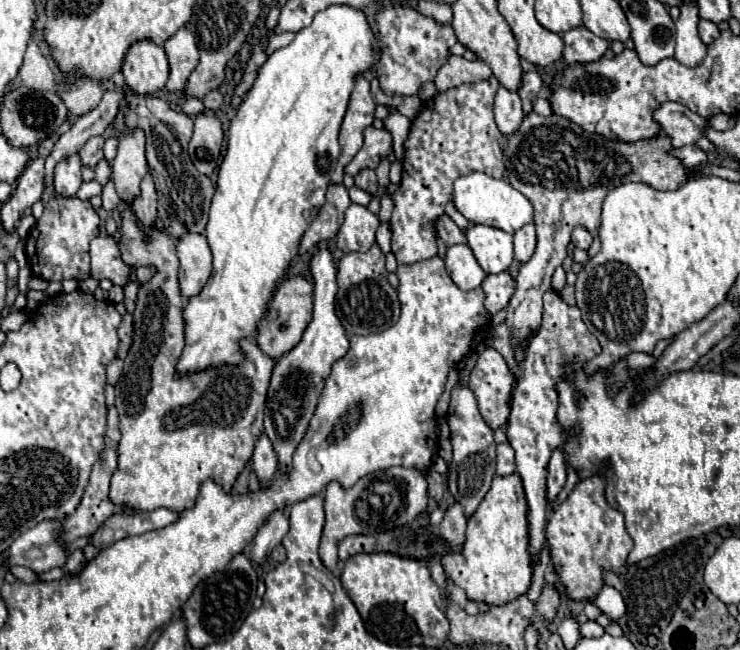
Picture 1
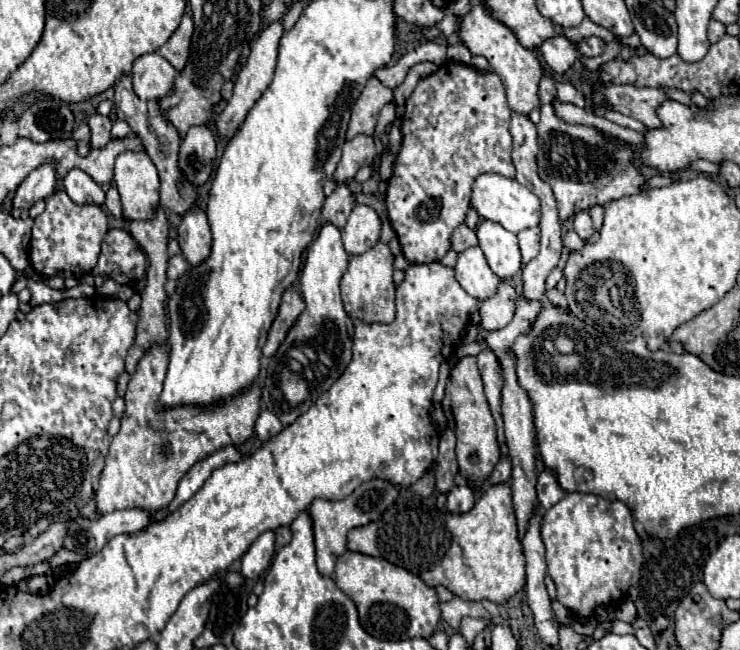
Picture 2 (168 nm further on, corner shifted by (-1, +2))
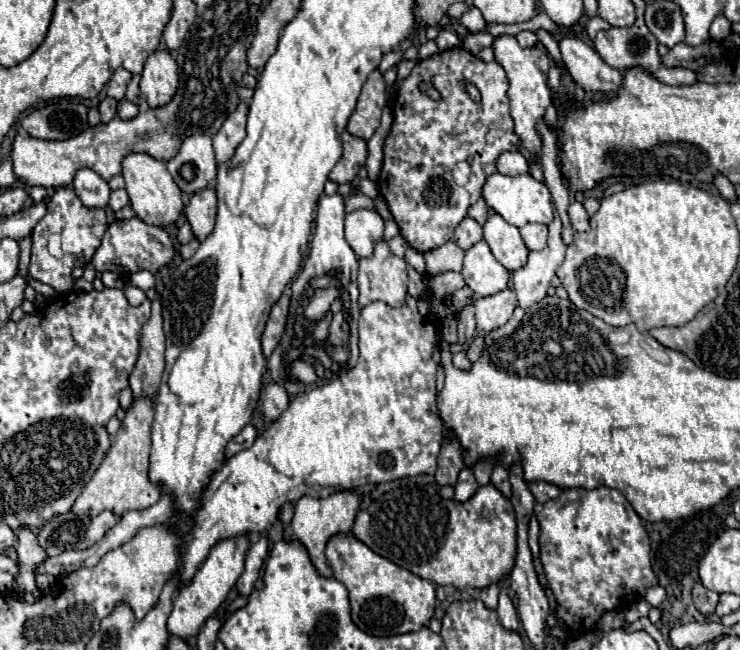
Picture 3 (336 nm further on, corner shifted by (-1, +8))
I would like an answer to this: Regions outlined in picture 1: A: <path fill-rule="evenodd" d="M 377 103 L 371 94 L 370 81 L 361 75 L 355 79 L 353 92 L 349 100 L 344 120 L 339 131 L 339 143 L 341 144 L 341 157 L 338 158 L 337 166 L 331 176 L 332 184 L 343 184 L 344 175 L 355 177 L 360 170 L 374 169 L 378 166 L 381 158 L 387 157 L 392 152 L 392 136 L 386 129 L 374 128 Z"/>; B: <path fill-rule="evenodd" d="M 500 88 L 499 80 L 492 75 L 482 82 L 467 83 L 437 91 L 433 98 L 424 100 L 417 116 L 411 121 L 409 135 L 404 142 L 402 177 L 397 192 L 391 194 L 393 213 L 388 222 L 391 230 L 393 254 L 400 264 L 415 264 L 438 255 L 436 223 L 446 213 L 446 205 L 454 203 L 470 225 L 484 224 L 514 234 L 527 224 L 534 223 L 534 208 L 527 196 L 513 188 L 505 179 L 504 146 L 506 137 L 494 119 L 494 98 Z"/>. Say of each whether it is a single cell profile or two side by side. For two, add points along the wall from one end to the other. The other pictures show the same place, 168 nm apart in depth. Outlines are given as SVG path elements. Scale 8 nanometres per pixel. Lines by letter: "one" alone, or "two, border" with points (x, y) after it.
A: two, border (372, 125), (362, 133), (362, 144), (344, 166), (344, 174)
B: two, border (504, 178), (493, 177), (483, 171), (471, 171), (463, 174), (453, 184), (452, 202)

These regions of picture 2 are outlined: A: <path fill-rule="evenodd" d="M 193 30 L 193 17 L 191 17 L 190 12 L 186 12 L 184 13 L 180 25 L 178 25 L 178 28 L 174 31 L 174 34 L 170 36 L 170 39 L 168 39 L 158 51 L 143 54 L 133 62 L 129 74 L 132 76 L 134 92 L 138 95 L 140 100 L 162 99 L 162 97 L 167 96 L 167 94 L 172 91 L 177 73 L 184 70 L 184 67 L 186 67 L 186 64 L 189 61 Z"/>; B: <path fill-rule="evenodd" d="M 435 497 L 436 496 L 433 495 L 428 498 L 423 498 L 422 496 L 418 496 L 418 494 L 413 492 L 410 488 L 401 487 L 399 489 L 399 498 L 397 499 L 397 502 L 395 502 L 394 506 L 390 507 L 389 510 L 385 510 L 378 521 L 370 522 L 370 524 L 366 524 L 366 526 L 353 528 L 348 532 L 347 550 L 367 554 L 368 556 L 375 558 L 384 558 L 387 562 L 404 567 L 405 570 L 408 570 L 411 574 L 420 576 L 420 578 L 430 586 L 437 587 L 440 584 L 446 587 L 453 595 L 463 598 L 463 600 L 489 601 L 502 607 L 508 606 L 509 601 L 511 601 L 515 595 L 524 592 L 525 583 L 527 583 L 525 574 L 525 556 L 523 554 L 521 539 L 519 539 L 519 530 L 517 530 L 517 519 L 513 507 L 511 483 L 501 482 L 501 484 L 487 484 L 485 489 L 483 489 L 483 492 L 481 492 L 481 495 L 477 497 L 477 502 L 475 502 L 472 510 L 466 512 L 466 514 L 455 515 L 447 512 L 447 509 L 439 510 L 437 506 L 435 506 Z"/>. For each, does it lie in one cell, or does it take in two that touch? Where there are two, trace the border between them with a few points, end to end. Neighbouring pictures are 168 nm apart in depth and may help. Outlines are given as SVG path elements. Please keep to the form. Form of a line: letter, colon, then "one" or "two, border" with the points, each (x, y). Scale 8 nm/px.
A: two, border (157, 52), (168, 62), (177, 72)
B: one

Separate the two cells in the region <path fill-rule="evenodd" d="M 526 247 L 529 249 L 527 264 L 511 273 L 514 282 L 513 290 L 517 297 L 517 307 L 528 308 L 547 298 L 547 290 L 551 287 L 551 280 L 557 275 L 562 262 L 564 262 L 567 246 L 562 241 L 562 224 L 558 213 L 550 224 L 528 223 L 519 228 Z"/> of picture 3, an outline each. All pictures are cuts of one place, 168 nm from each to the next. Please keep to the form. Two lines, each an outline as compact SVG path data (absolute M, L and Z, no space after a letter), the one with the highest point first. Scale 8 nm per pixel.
M555 213L555 218L547 226L549 236L546 247L529 251L527 264L511 273L519 308L528 308L547 298L550 282L564 262L567 246L562 241L560 215Z
M528 223L519 228L519 231L529 251L538 251L546 247L549 236L546 224Z

